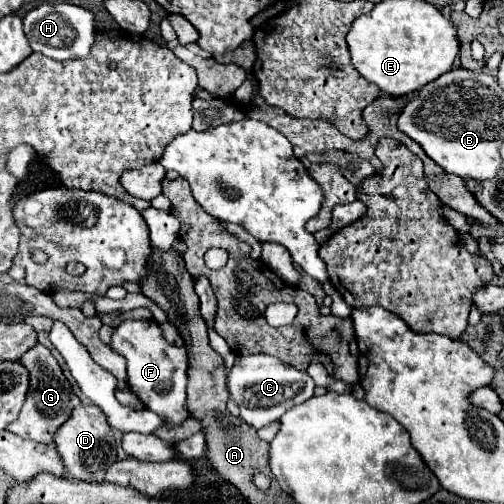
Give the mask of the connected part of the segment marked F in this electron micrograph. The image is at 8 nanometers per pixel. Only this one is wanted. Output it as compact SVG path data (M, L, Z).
M124 321L114 329L112 349L126 357L128 361L128 385L130 391L160 417L164 417L166 427L182 425L188 419L186 411L186 369L188 355L186 349L166 343L162 331L154 321Z

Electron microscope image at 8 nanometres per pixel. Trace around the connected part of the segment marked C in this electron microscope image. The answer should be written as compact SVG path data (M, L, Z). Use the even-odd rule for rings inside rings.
M264 353L238 355L234 367L228 373L228 391L230 399L240 409L240 417L254 429L260 429L270 425L272 421L278 421L294 405L310 399L314 395L314 381L308 373L302 373L278 361L278 357L270 357Z

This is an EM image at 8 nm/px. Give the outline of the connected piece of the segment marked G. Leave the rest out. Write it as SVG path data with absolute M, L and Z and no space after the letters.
M38 343L32 349L28 349L20 361L30 371L30 389L28 389L26 403L24 403L18 419L14 423L10 423L8 429L12 433L20 435L22 439L30 439L30 441L38 441L38 443L52 443L56 429L70 417L72 409L80 405L80 399L74 395L68 379L64 377L58 361L52 357L48 347Z

